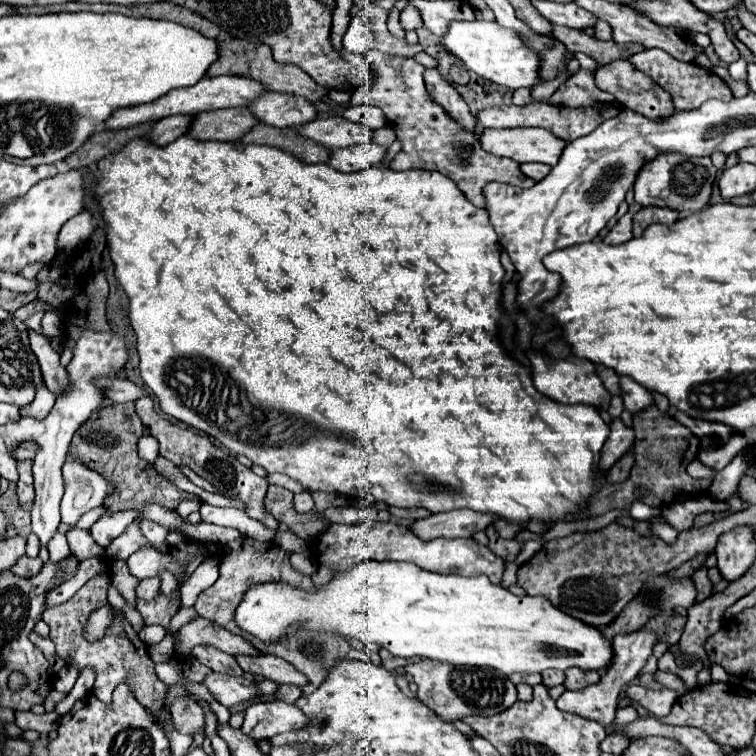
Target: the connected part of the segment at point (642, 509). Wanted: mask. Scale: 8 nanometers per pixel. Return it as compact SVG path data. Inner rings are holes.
M634 501L630 508L630 515L641 521L648 521L650 517L658 514L660 512L659 508L650 507L641 501Z

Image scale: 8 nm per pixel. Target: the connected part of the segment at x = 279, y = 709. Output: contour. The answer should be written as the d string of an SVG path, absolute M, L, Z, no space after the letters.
M260 701L246 709L242 731L252 739L270 739L278 733L304 729L310 719L296 707L284 701Z

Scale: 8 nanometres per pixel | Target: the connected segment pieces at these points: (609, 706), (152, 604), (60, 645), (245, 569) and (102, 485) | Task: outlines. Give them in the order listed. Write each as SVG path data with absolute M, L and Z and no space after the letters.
M640 629L640 631L616 635L612 639L612 647L614 647L612 667L602 675L600 683L588 685L586 689L580 689L580 691L564 691L560 695L560 699L556 701L556 707L560 711L582 715L582 719L592 719L592 721L598 721L604 727L608 727L614 721L614 715L616 715L616 709L618 709L620 691L624 689L626 683L630 683L632 679L636 679L638 671L646 665L648 657L652 655L652 647L656 645L656 641L658 641L656 633L654 631L648 631L648 629Z
M162 593L152 601L136 599L136 609L144 617L144 623L146 625L162 625L174 637L174 643L178 643L178 639L176 639L176 633L170 631L170 619L180 609L180 605L182 605L180 597L170 599L170 597L164 597Z
M106 573L96 575L72 599L68 599L62 605L46 609L42 613L42 621L46 621L50 625L50 639L56 643L56 655L60 655L60 659L64 659L66 663L76 665L80 669L84 669L88 665L96 669L98 675L96 675L96 683L94 683L94 695L100 701L112 703L114 687L128 677L130 679L130 687L132 687L136 699L138 699L138 703L146 711L150 711L150 715L156 719L158 713L164 709L166 697L168 697L168 687L156 677L154 663L152 663L152 659L148 655L148 645L138 637L138 633L124 619L124 615L120 611L116 611L116 621L108 629L108 633L106 633L106 637L102 641L88 643L84 639L84 627L86 627L86 621L88 621L90 613L96 607L102 607L102 605L108 603L108 599L106 599L108 581L110 581L110 577Z
M238 537L236 541L228 543L226 545L226 551L224 551L224 557L222 557L222 563L220 563L220 577L218 581L208 589L204 591L198 601L196 601L196 611L200 617L208 619L208 621L214 621L218 623L220 627L228 629L230 633L236 633L244 639L248 639L250 635L246 631L240 631L236 627L236 621L234 621L234 611L236 607L240 605L240 599L244 597L244 593L248 591L248 587L256 585L256 583L292 583L292 587L300 587L300 589L306 589L306 591L312 591L312 581L310 577L302 577L300 573L296 573L290 563L288 563L288 553L278 547L276 543L260 543L256 539L250 539L250 537Z
M70 457L62 467L62 477L66 491L60 503L60 513L62 521L70 527L76 525L86 511L104 505L106 497L116 491L116 485L110 479L104 479L98 471L92 471Z

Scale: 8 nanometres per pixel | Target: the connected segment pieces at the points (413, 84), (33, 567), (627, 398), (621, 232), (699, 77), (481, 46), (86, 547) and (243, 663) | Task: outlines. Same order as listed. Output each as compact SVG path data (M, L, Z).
M366 51L364 53L366 57L366 63L370 65L370 69L378 75L376 83L372 85L370 89L370 101L380 107L388 119L388 123L396 129L396 135L402 143L402 151L390 161L390 169L394 171L404 171L404 169L428 169L428 171L438 171L446 177L450 177L458 189L466 195L466 199L470 203L474 203L476 207L482 207L486 209L484 205L484 185L490 183L490 181L498 181L498 183L508 183L508 185L516 185L516 187L522 187L522 189L528 189L532 187L536 181L528 179L522 171L520 171L520 165L512 159L504 159L504 157L496 157L488 151L484 151L480 147L480 131L482 127L476 127L474 131L460 131L460 125L428 95L426 87L424 87L424 79L422 79L422 65L416 63L412 57L398 57L398 55L386 55L386 53L380 53L380 51Z
M22 555L16 565L12 565L12 573L16 573L18 577L32 577L32 575L38 575L40 569L42 569L42 559L36 557L36 559L30 559L28 555Z
M620 377L622 385L622 399L624 399L624 409L628 409L632 415L644 411L644 407L650 407L654 403L652 393L634 383L630 377Z
M634 201L628 209L628 213L624 217L618 219L618 223L610 229L610 233L604 237L604 243L608 245L618 245L618 243L624 243L624 241L630 241L632 239L632 217L634 213L640 209L640 205Z
M646 49L642 53L636 53L630 59L630 63L636 69L640 69L642 73L650 75L656 83L660 83L660 87L664 87L666 91L670 91L670 95L672 95L674 105L676 105L678 111L696 109L696 107L700 107L708 99L720 99L720 101L730 101L732 99L730 87L718 75L714 75L712 71L702 69L702 67L698 67L694 63L682 63L682 61L666 55L660 49Z
M454 21L448 33L442 37L442 47L454 57L464 61L466 69L474 71L482 79L504 85L512 91L520 87L536 87L540 83L540 55L524 45L516 31L508 31L498 23L488 21Z
M70 529L70 531L66 531L66 539L68 539L68 545L70 545L72 555L74 555L78 561L88 559L88 557L96 557L96 555L104 555L102 547L96 545L96 541L92 539L90 531Z
M262 655L262 657L236 657L240 667L250 675L264 675L266 679L278 681L278 683L292 683L298 687L308 685L308 677L296 671L288 661L274 657L274 655Z

